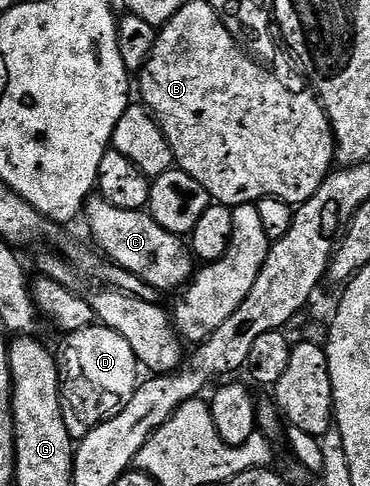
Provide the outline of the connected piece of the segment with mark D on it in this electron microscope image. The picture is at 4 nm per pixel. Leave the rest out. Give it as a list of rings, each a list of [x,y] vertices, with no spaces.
[[[93,324],[78,331],[67,333],[64,342],[56,352],[58,362],[58,380],[61,382],[61,413],[64,426],[73,441],[86,437],[92,429],[109,416],[114,416],[132,398],[140,382],[140,365],[132,351],[132,346],[120,334],[110,327]]]

